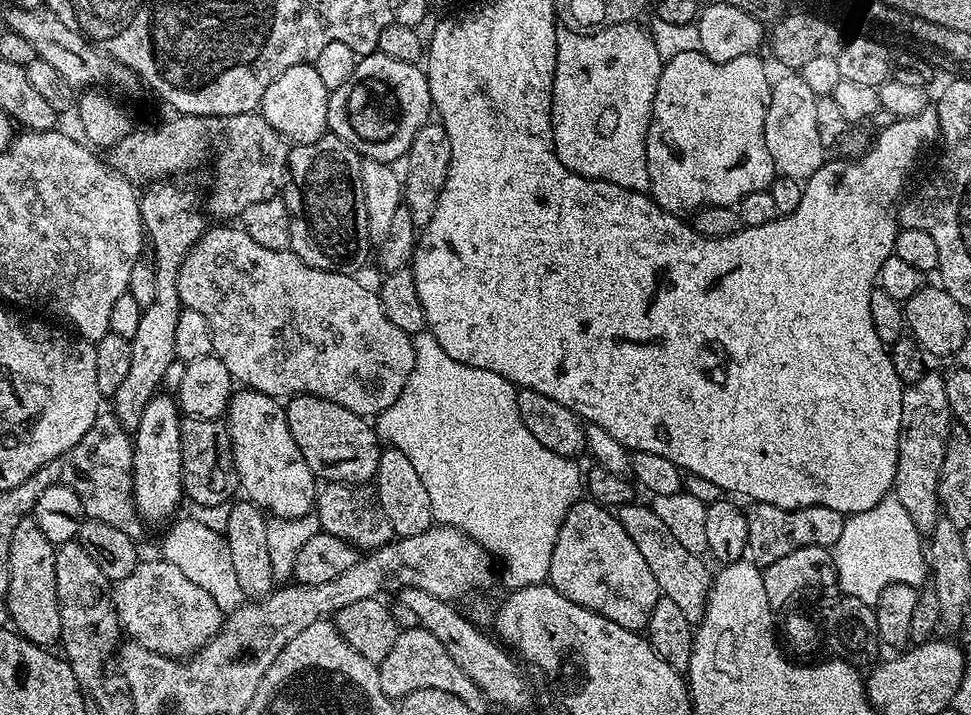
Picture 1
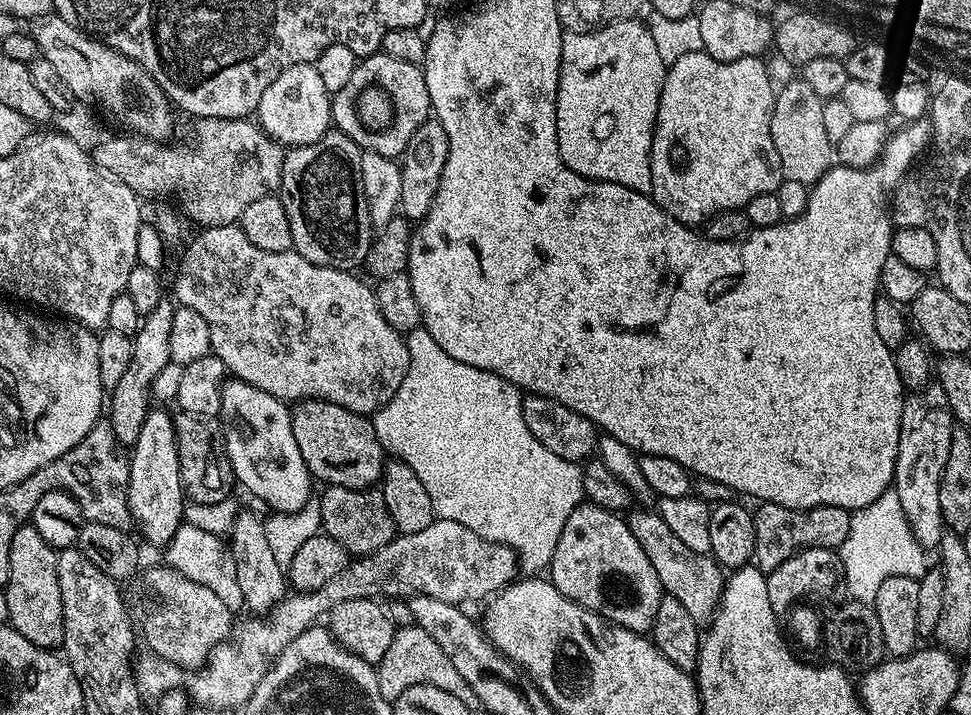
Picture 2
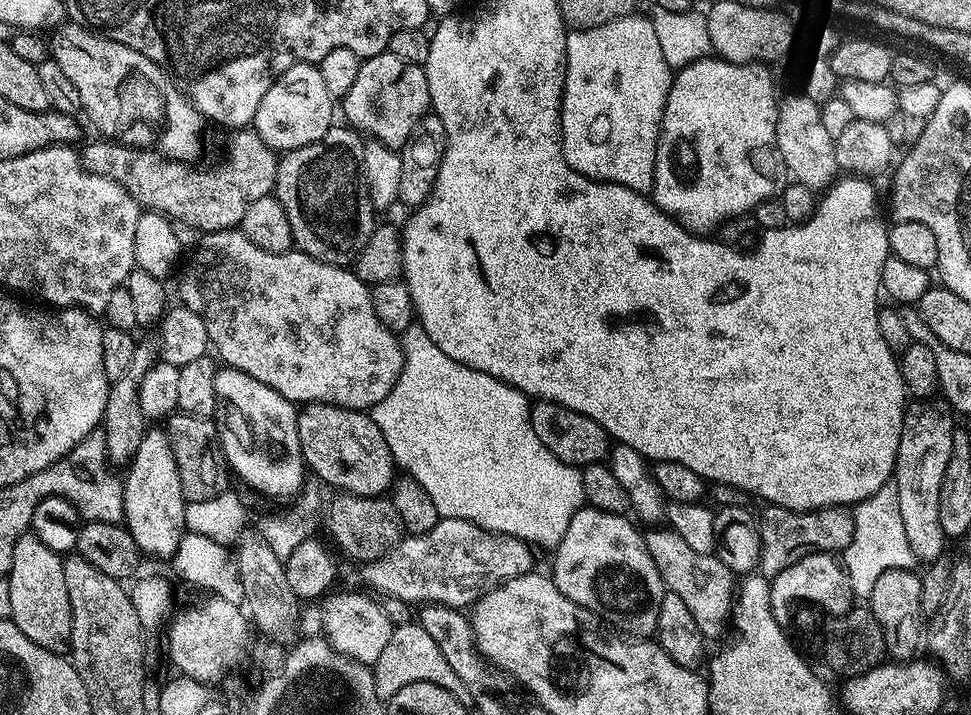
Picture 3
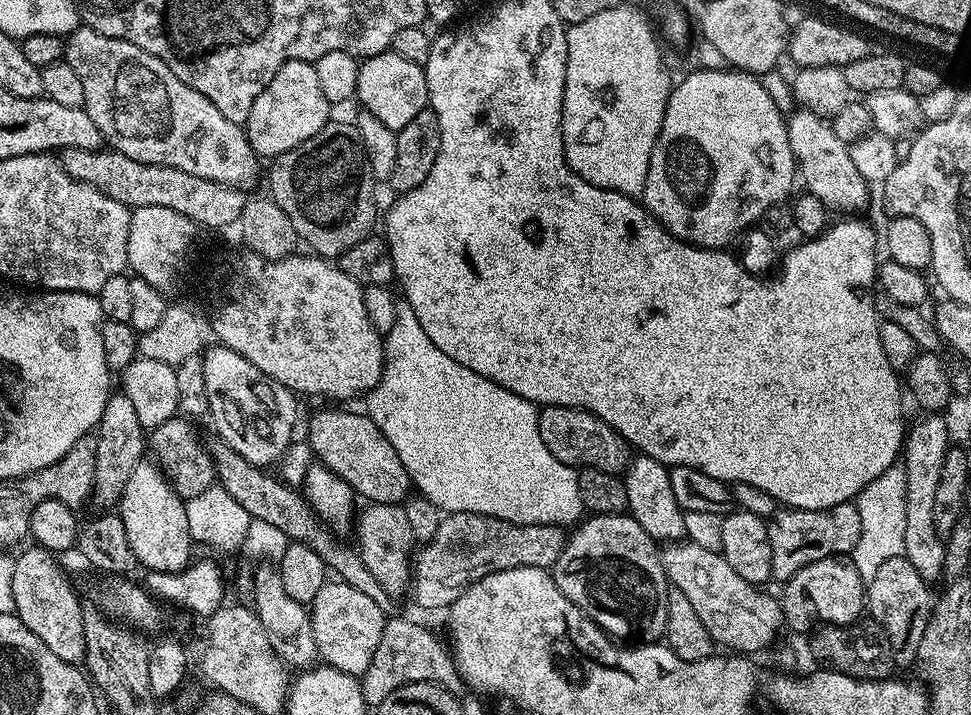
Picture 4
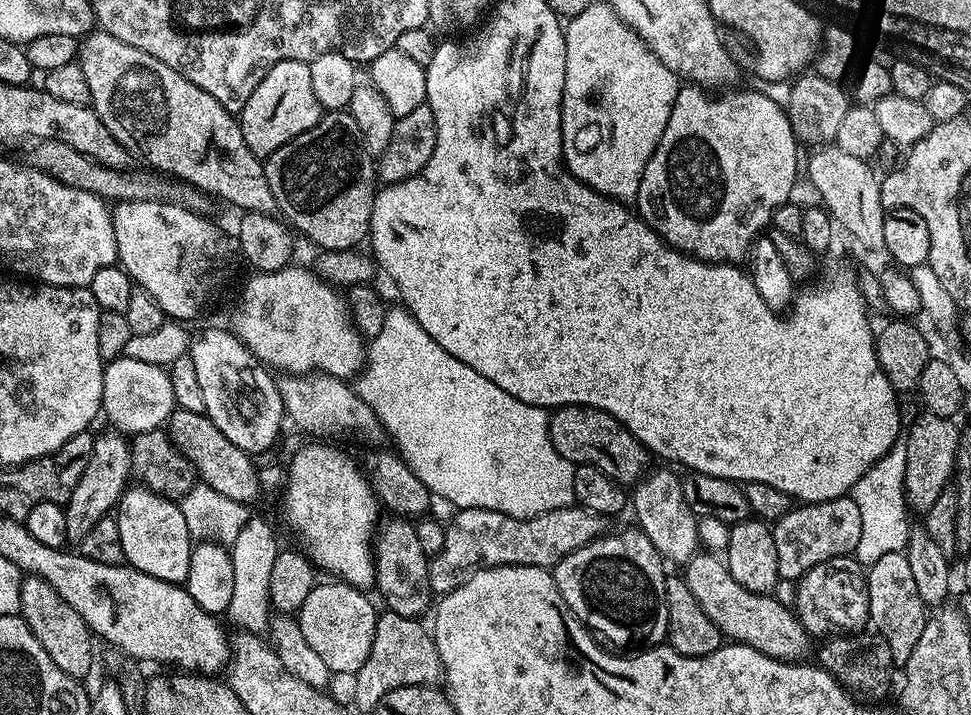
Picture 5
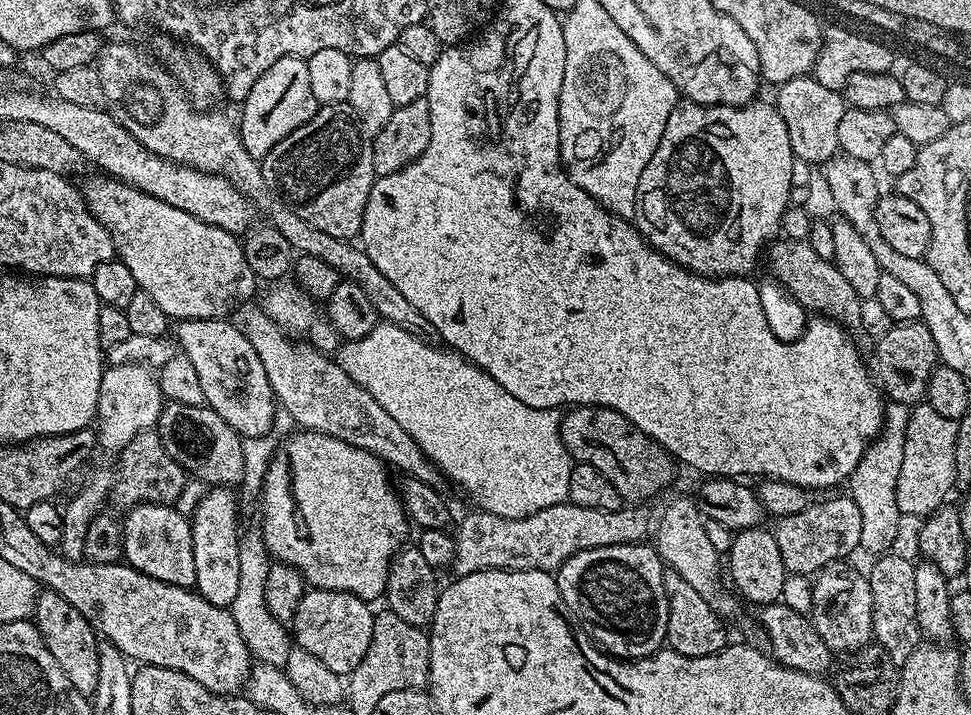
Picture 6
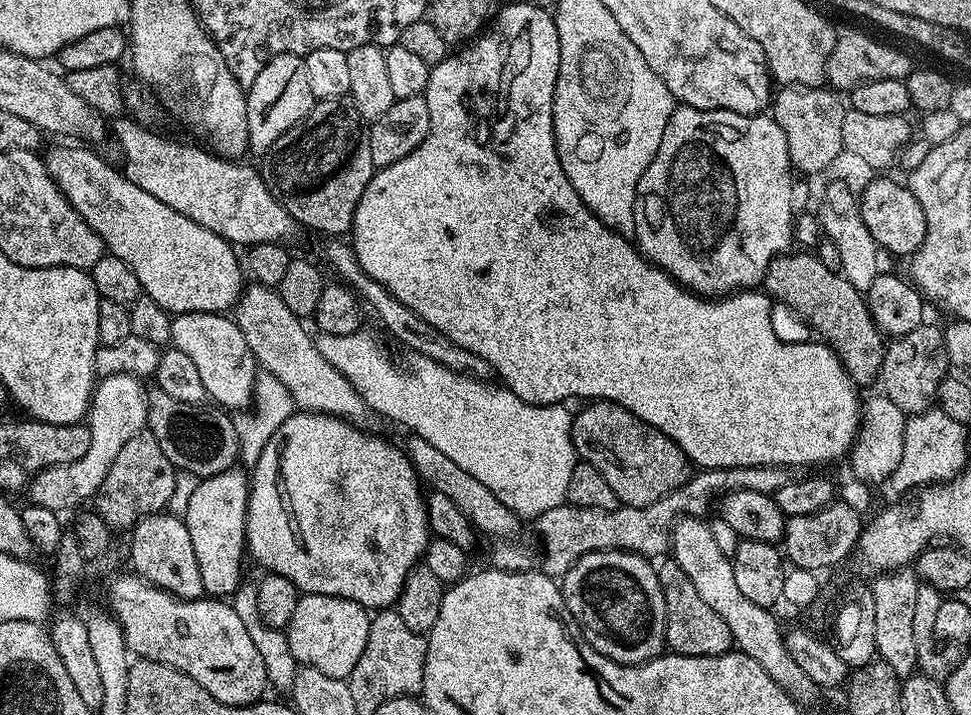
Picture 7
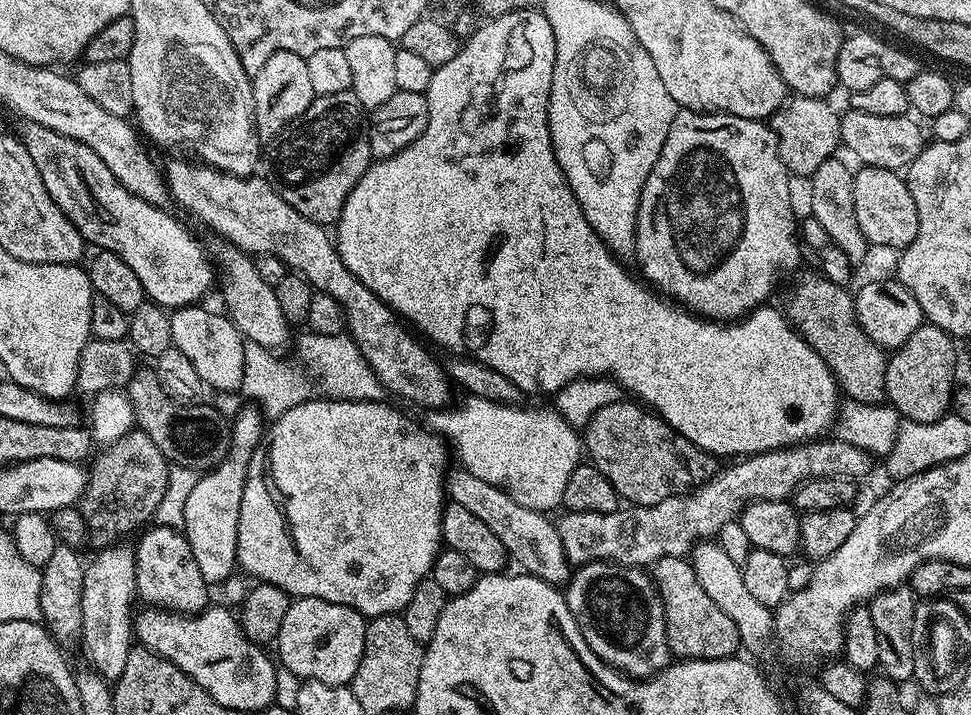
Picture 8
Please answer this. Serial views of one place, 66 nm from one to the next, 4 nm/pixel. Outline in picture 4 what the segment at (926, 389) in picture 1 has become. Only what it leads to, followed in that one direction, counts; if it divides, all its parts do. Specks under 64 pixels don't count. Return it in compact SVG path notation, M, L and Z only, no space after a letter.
M926 414L922 417L924 418L907 429L902 449L902 463L906 476L906 529L903 550L904 556L918 572L919 577L929 584L934 584L934 581L943 577L945 566L944 542L937 530L936 515L933 512L934 497L950 441L943 415Z

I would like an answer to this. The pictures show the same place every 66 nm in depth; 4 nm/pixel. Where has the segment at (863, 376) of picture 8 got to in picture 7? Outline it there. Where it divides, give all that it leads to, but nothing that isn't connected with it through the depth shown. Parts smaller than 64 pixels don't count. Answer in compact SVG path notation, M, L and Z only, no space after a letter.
M789 250L766 266L762 288L773 301L789 304L820 335L817 337L836 351L853 384L877 383L886 340L872 321L865 293L850 286L840 271L827 268L811 251Z

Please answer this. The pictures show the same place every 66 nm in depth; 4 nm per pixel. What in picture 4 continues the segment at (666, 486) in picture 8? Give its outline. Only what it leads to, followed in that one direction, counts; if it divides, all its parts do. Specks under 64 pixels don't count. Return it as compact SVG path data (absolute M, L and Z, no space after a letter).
M549 404L539 409L538 434L542 434L542 442L558 458L558 462L571 464L573 468L597 468L617 474L628 467L630 446L602 418L584 408L567 408L557 404Z

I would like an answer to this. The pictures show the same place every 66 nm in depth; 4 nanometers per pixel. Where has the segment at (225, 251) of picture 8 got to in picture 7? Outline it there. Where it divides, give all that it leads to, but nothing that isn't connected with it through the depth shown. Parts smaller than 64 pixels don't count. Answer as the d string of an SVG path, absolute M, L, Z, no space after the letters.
M251 283L237 301L234 319L257 363L263 371L274 374L274 378L278 378L286 390L290 390L297 409L338 416L357 426L365 423L363 420L370 416L367 402L318 352L315 339L311 335L308 337L302 326L303 321L291 314L282 302L279 291Z

